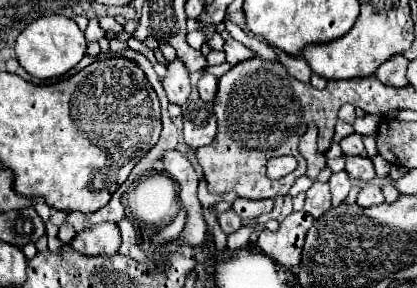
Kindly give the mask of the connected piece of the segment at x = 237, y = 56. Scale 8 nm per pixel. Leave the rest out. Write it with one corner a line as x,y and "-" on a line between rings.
234,39
226,41
224,51
226,51
226,61
228,61
230,65
236,65
236,63
242,63
242,61
246,61
246,59
254,59
254,57
256,57
256,53
254,53
252,49
244,47
242,43
238,43
238,41
234,41

